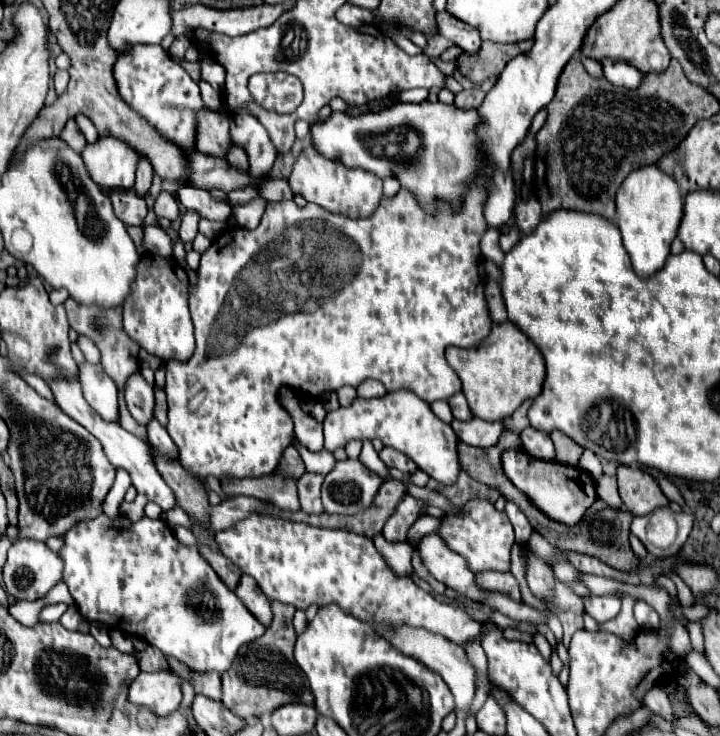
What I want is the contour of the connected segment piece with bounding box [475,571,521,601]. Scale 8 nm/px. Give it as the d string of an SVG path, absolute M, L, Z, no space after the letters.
M485 571L477 575L477 585L485 591L499 591L499 593L509 593L511 599L521 601L519 585L517 579L511 573L497 573L497 571Z

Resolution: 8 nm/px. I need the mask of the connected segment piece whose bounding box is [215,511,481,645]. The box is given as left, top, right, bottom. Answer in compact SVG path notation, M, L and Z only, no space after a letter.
M253 511L247 519L235 523L233 527L225 531L215 533L215 539L219 543L219 551L227 559L231 559L243 573L251 575L269 599L289 603L295 609L307 609L309 605L319 605L319 607L337 605L345 613L353 615L355 619L369 621L369 623L383 623L387 627L395 627L401 623L407 623L411 627L425 627L429 631L437 631L439 635L445 635L457 645L463 645L467 639L475 637L481 631L481 623L471 619L463 609L439 603L427 591L417 587L411 577L397 577L387 567L383 557L377 553L373 541L353 531L321 529L309 523L289 521L289 519Z

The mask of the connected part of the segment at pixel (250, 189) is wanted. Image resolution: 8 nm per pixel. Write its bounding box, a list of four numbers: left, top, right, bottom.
[227,185,259,205]

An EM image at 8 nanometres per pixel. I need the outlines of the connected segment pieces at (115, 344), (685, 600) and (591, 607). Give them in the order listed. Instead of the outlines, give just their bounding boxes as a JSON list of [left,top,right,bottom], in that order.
[[65,299,139,391],[667,574,695,606],[581,593,621,623]]

